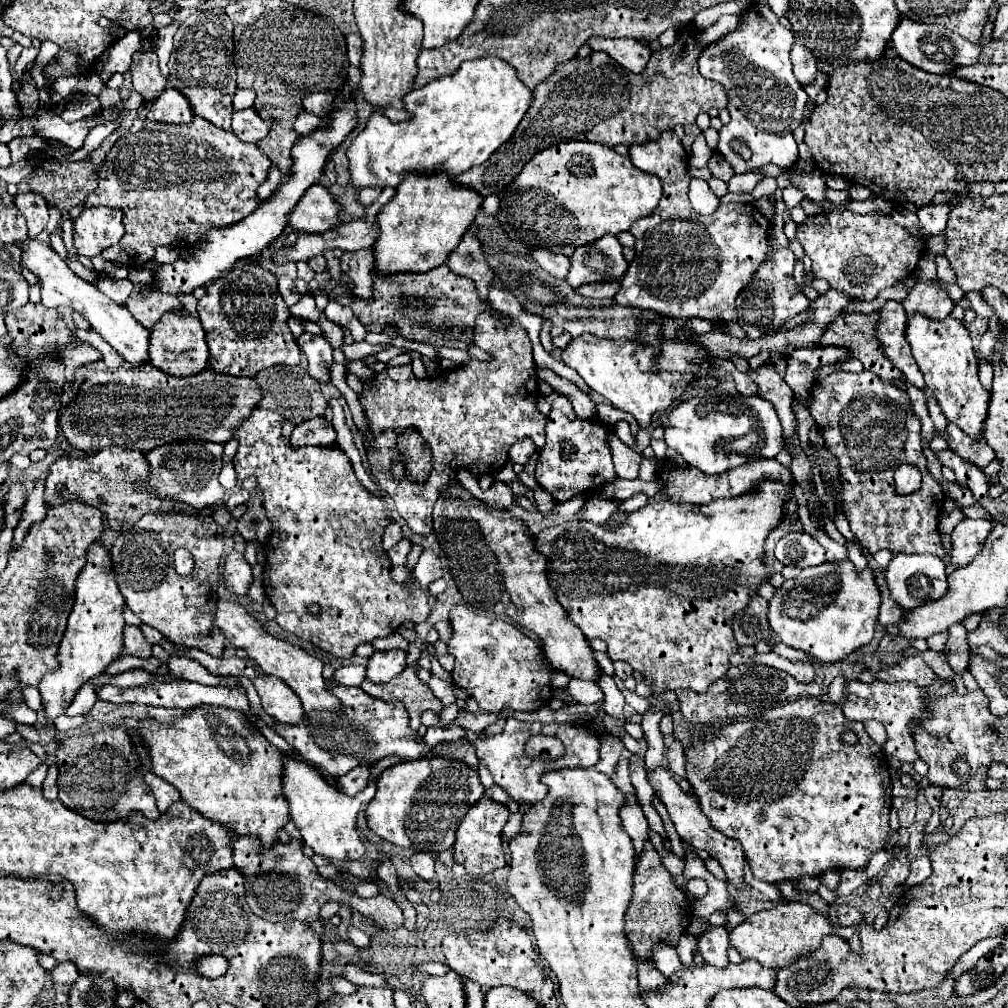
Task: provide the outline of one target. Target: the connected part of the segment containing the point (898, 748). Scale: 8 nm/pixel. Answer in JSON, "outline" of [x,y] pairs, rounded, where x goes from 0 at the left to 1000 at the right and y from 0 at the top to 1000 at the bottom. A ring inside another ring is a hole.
{"outline":[[[847,674],[839,680],[839,693],[835,697],[835,707],[843,715],[861,715],[861,713],[873,715],[881,727],[881,735],[877,739],[879,749],[883,749],[895,757],[897,755],[905,757],[911,753],[907,733],[903,727],[903,713],[917,711],[917,709],[921,709],[921,705],[919,705],[919,688],[915,684],[911,684],[907,678],[875,678],[875,676],[869,676],[869,678],[861,680],[861,678]]]}

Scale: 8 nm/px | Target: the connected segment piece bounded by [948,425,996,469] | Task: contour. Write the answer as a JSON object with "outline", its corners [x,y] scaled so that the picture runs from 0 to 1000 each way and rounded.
{"outline":[[[940,422],[940,443],[952,451],[956,457],[962,457],[968,463],[978,463],[988,451],[986,445],[982,445],[982,441],[974,436],[964,436],[962,432],[954,430],[954,426],[950,426],[948,422]]]}

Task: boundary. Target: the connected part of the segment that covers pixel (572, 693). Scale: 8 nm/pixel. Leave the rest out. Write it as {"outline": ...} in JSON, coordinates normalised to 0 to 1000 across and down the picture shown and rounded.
{"outline":[[[567,674],[562,682],[560,688],[550,686],[550,691],[560,693],[560,697],[563,697],[565,693],[577,697],[577,699],[593,699],[599,695],[599,688],[597,684],[591,680],[591,676],[579,676],[579,674]]]}

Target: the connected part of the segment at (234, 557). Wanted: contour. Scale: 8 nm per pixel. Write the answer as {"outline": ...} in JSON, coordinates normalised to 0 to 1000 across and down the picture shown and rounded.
{"outline":[[[230,547],[224,553],[222,559],[222,576],[226,580],[226,584],[230,584],[236,590],[244,590],[252,572],[250,572],[250,563],[246,561],[246,557],[242,555],[240,549]]]}

